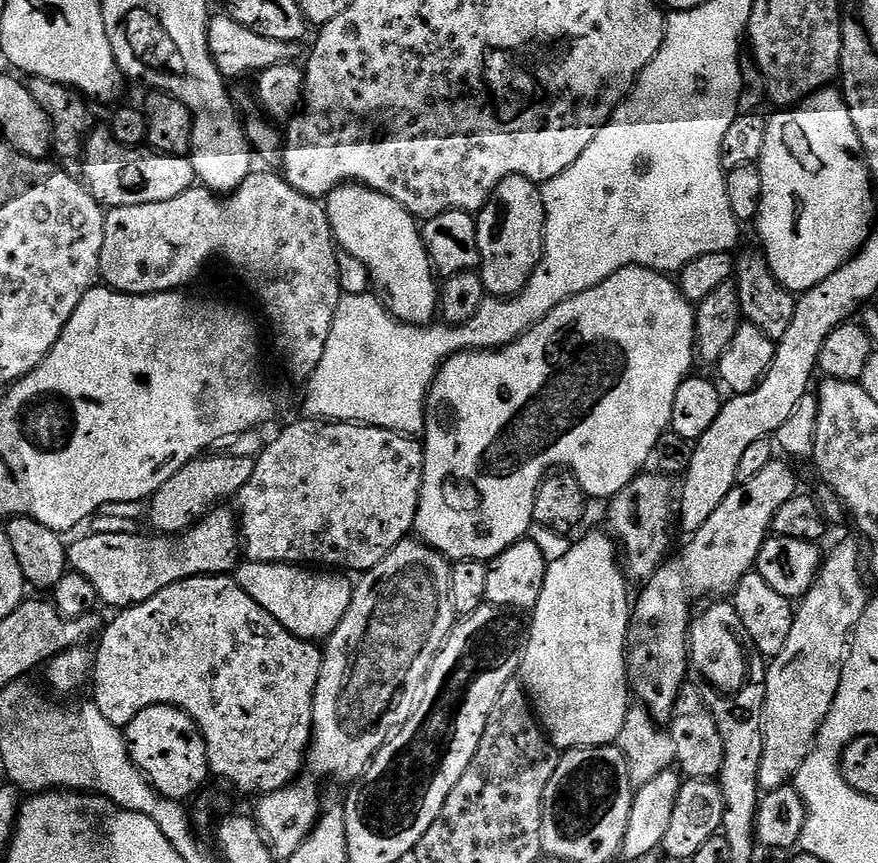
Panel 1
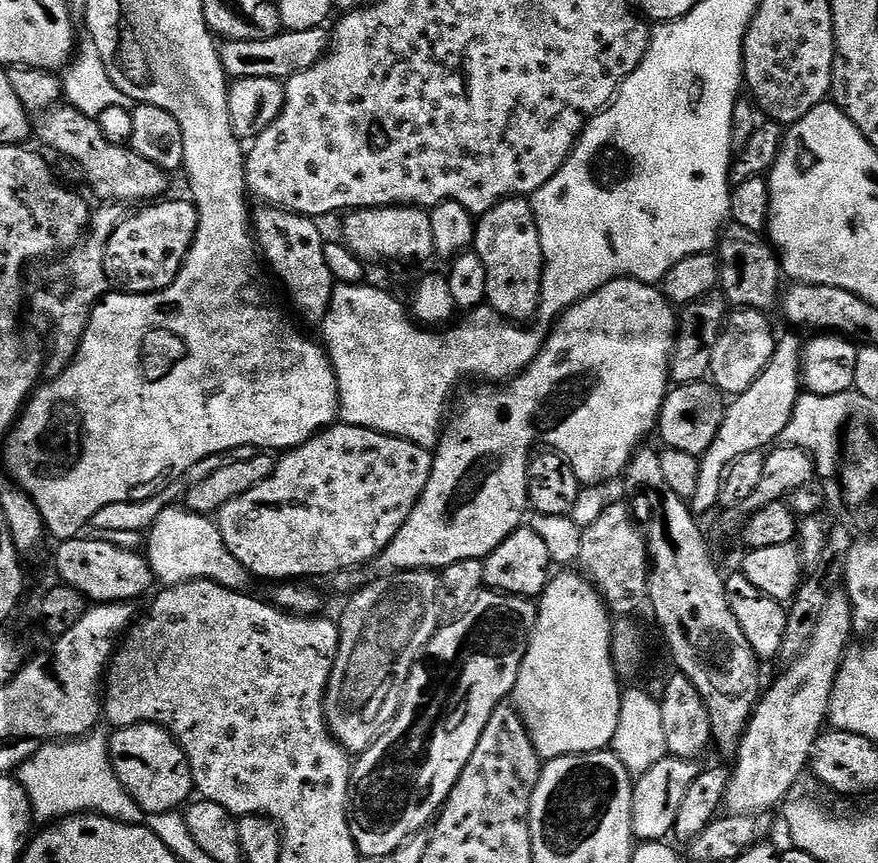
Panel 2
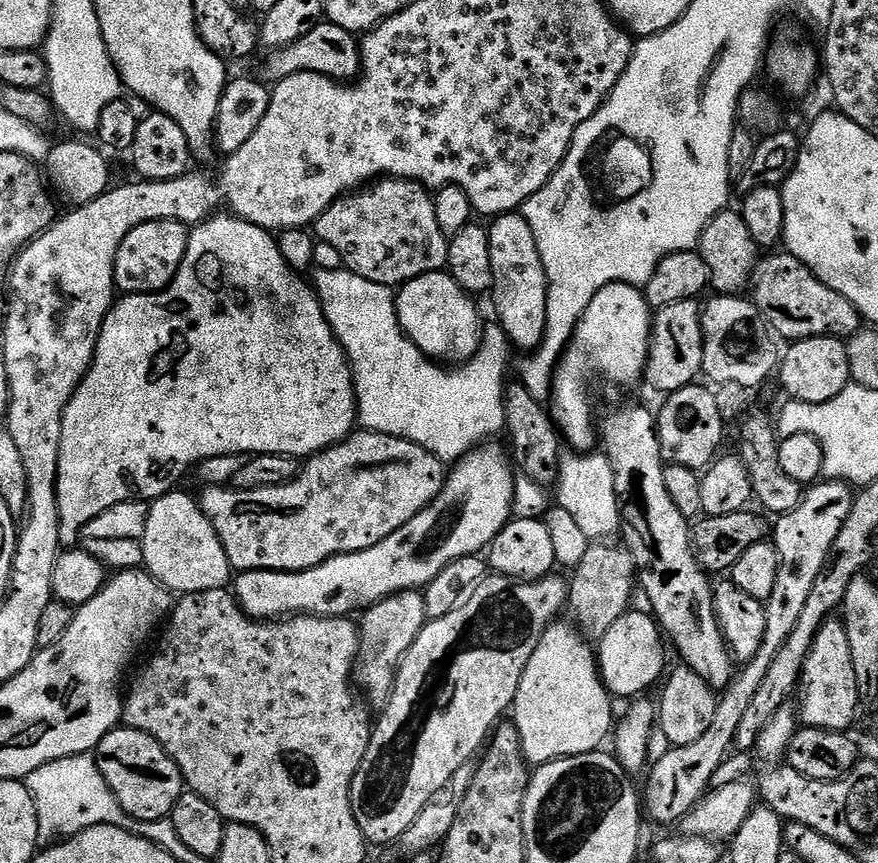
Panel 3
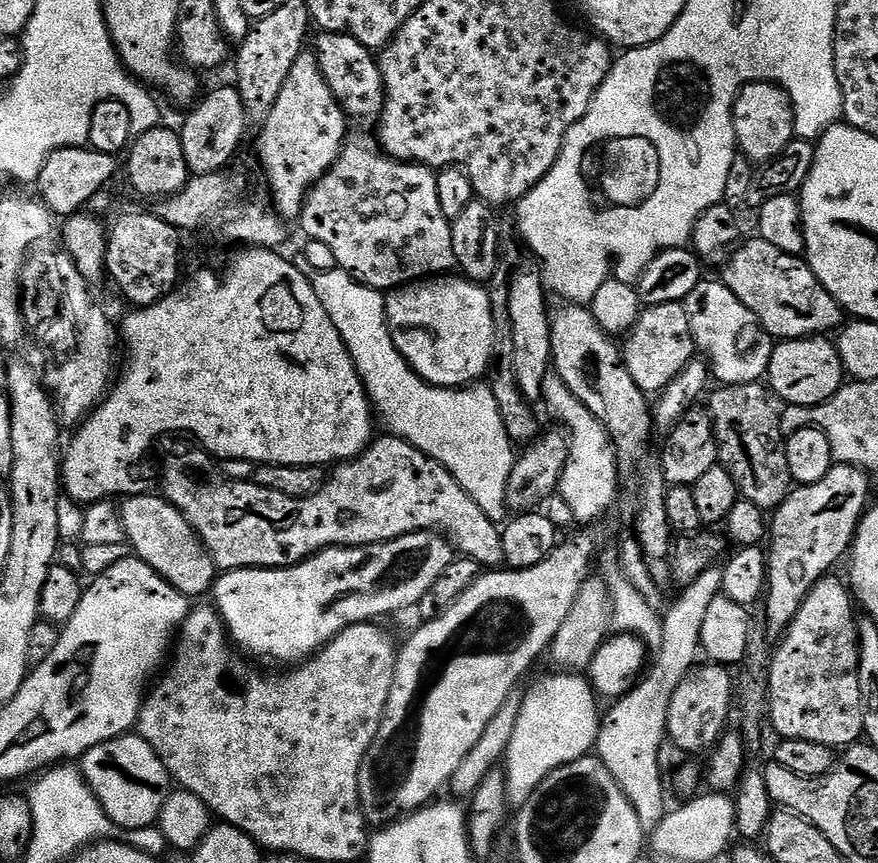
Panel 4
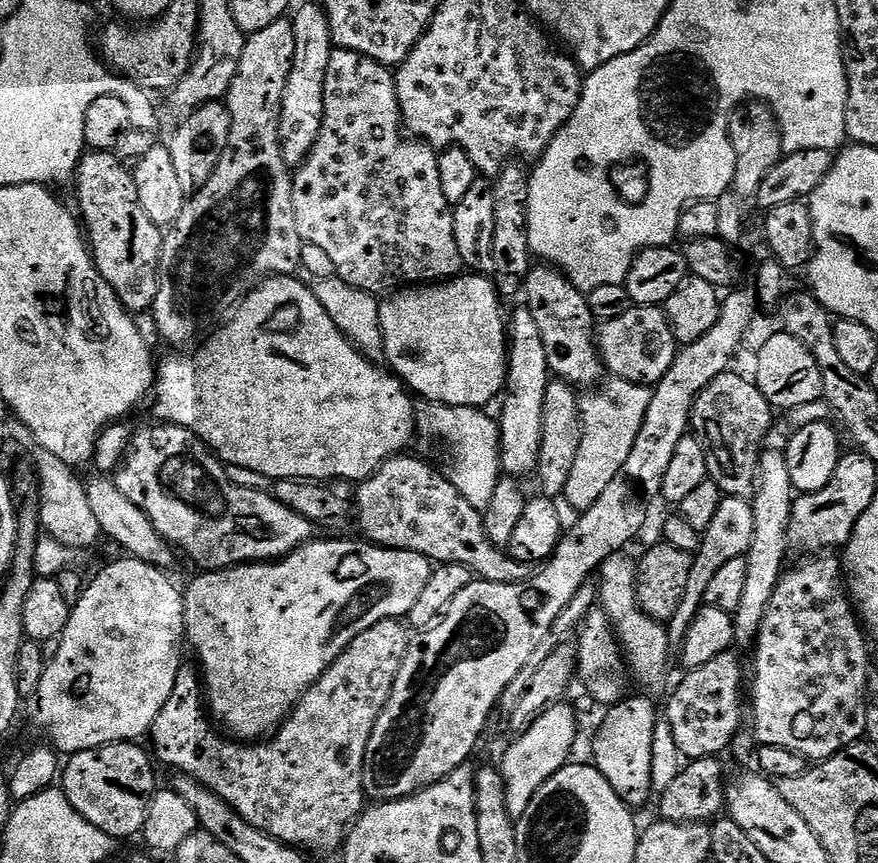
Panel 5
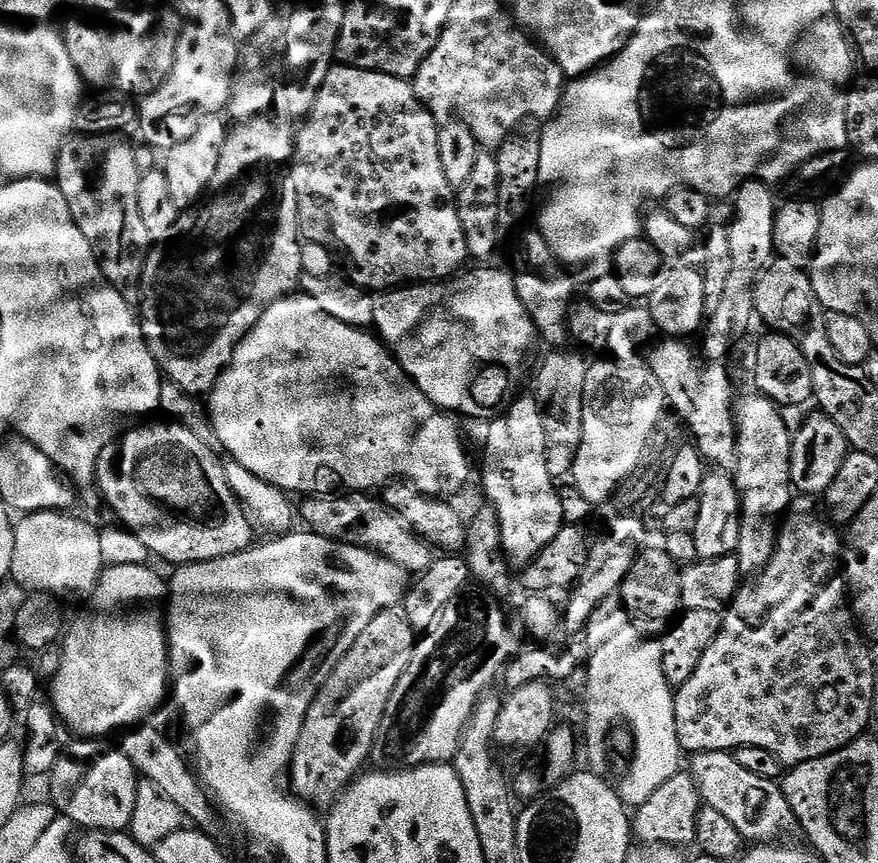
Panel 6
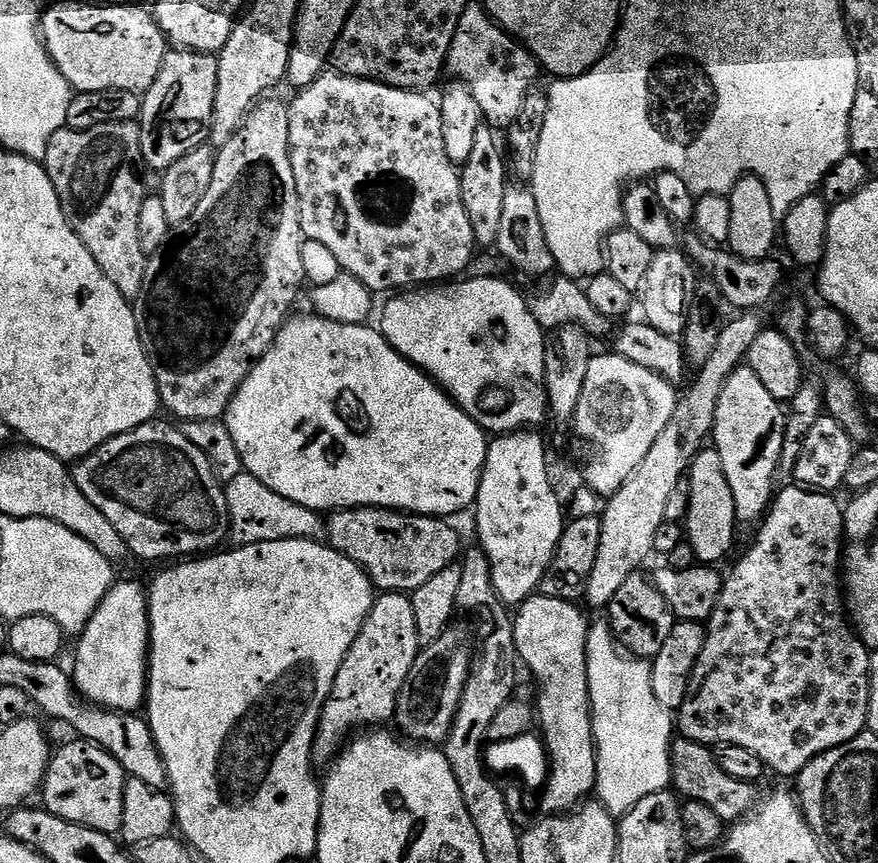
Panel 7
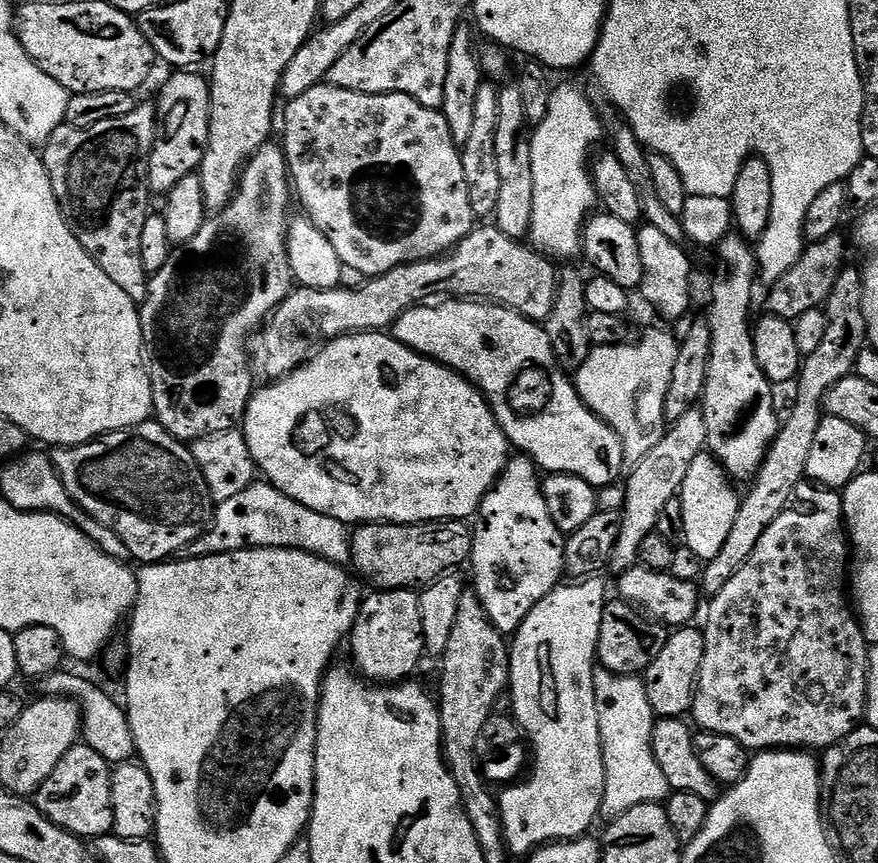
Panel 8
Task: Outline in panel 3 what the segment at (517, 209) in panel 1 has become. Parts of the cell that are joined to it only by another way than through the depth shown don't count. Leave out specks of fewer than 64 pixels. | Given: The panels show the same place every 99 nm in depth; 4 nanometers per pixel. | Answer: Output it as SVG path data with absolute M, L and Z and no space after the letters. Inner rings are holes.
M519 211L507 212L505 216L495 217L487 225L487 229L490 238L490 266L494 266L490 299L496 307L495 319L501 330L508 335L513 349L521 348L524 354L531 354L536 351L546 334L546 298L548 297L548 279L546 270L542 266L542 258L538 254L538 246L534 242L534 234L526 218Z

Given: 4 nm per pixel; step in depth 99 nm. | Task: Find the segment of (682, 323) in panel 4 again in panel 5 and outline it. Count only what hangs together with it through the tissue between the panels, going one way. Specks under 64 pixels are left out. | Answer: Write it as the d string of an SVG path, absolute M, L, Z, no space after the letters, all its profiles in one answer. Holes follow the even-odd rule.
M638 304L627 308L618 318L603 321L598 328L600 357L607 371L617 380L655 386L674 366L678 351L676 335L667 311L660 306Z

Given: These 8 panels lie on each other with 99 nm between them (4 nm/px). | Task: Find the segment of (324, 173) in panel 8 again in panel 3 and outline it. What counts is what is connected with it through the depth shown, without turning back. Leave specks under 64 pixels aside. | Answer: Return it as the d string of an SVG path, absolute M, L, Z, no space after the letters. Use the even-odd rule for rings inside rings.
M321 22L302 38L298 38L293 44L285 44L267 53L264 60L264 72L272 82L279 82L294 74L309 72L310 74L322 74L326 78L337 82L352 82L361 75L360 44L353 33L342 30L342 26L334 26L327 22ZM381 178L375 182L369 183L367 186L361 187L359 190L353 190L345 195L340 196L333 204L331 204L325 212L317 218L314 225L314 236L319 243L326 246L334 246L334 250L338 250L338 254L342 254L342 262L344 268L349 272L358 274L362 278L366 278L370 282L378 282L389 286L399 286L410 282L414 278L418 278L422 274L430 274L431 272L443 272L448 267L448 241L449 237L444 235L442 226L438 226L438 214L434 214L434 206L436 205L433 193L425 188L423 184L414 182L413 180L398 180L395 178Z

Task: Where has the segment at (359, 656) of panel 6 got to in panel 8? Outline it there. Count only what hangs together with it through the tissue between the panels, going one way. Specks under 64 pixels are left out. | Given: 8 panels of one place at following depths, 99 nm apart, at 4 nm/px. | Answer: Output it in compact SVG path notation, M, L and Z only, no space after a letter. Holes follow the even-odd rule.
M390 588L387 590L372 590L361 599L360 602L360 613L358 618L354 622L350 633L350 644L352 640L352 660L351 663L354 665L355 671L359 675L363 676L365 680L374 684L398 684L407 681L416 672L416 667L420 664L420 659L425 659L426 653L424 650L424 635L422 634L422 610L420 609L420 597L415 591L406 588Z

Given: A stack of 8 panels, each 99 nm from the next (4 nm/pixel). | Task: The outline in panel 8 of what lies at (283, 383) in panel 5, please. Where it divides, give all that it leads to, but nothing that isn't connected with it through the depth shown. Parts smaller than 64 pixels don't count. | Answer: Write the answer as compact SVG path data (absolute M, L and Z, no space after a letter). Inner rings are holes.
M380 330L336 336L323 347L309 364L308 361L301 363L288 376L265 383L265 388L257 387L253 391L252 401L244 412L242 431L259 475L282 494L294 498L294 502L302 502L302 506L310 506L310 510L318 510L318 514L330 514L330 518L338 518L338 522L349 526L377 522L424 524L428 520L467 521L475 517L480 511L484 496L495 488L510 459L509 442L498 426L490 406L484 401L480 389L475 388L464 376L459 376L453 368L430 360L427 356L418 355L413 348L407 348L405 344L398 342L395 336Z

